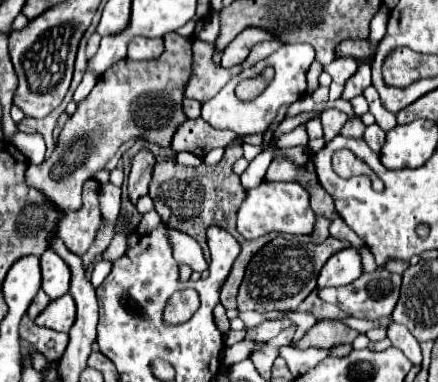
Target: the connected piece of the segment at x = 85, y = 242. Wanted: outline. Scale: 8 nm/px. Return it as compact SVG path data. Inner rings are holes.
M93 178L87 180L83 184L83 208L67 214L59 224L57 230L59 238L77 256L83 256L91 248L103 224L103 214L99 208L99 192L101 184Z

